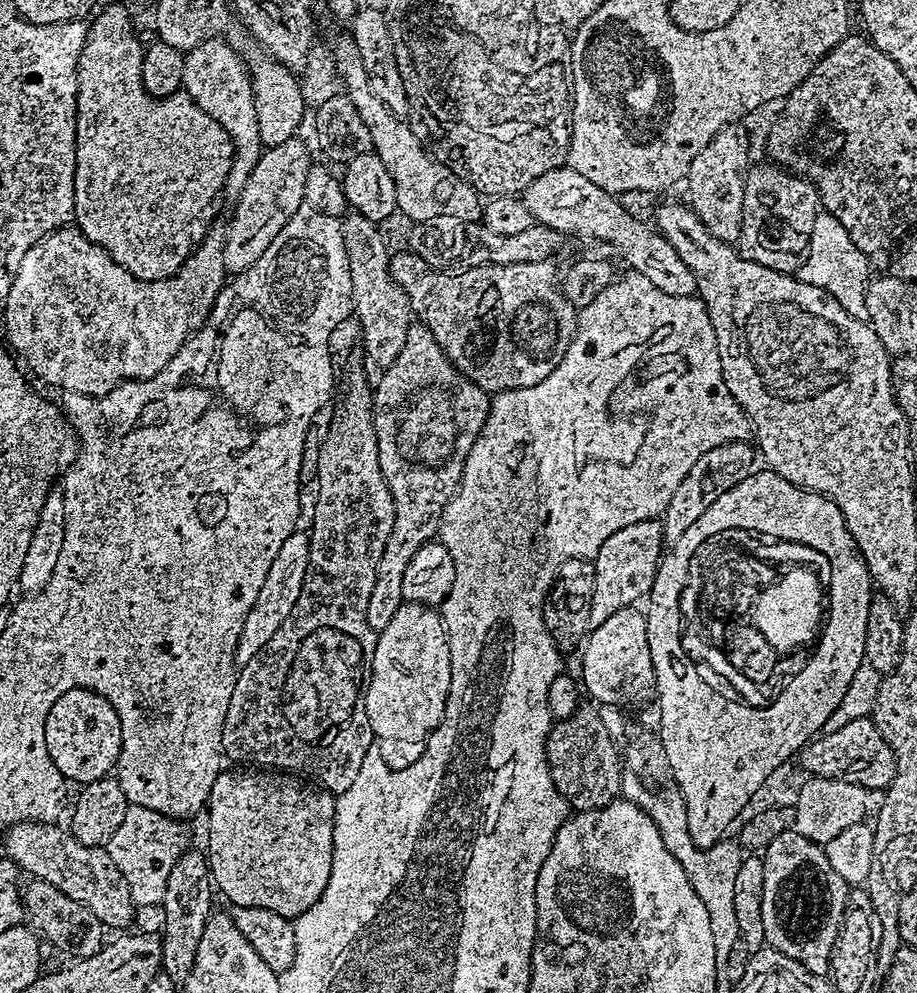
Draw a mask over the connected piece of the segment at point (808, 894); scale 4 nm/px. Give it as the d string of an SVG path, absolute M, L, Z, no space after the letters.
M795 830L778 834L778 838L774 838L774 842L764 849L762 859L762 930L767 947L786 954L786 958L794 958L794 962L806 966L806 970L815 976L827 977L832 962L832 947L838 938L850 885L834 874L834 866L830 866L823 847Z

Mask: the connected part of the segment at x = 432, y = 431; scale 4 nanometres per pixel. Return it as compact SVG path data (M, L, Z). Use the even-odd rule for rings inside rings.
M412 323L410 330L406 332L406 350L402 350L402 358L396 358L392 364L400 364L400 366L394 366L394 370L389 370L388 368L383 369L381 375L383 377L380 381L375 381L372 394L372 417L374 418L374 430L378 434L378 462L382 466L382 474L386 478L386 486L394 498L394 526L392 527L390 538L386 542L386 550L378 562L378 570L374 578L374 590L370 590L370 602L366 606L366 622L370 622L370 626L377 634L382 630L386 630L387 624L390 623L390 618L394 618L394 614L400 609L400 605L405 603L404 595L402 594L402 574L406 574L406 566L410 566L410 558L414 558L414 554L418 554L420 547L423 544L429 543L429 541L439 533L440 519L444 513L444 507L446 507L453 496L456 495L456 489L460 486L460 479L466 466L466 458L484 428L484 423L488 417L488 405L490 403L489 393L483 392L477 384L467 380L464 375L453 366L450 358L446 358L442 346L438 346L434 334L430 334L430 330L422 323ZM418 386L420 386L420 390L426 390L426 396L424 396L424 392L420 392L420 398L418 398ZM406 394L410 396L410 400L404 400Z

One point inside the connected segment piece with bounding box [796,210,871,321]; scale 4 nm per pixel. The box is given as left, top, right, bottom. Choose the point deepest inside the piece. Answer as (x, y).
(832, 262)

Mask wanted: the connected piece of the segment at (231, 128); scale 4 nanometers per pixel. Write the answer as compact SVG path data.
M224 38L204 40L197 48L191 48L184 58L183 91L198 105L232 140L232 165L230 174L224 183L224 192L229 197L239 196L242 186L246 186L246 178L250 178L250 170L258 162L262 151L258 122L254 110L254 94L249 65L224 41Z

